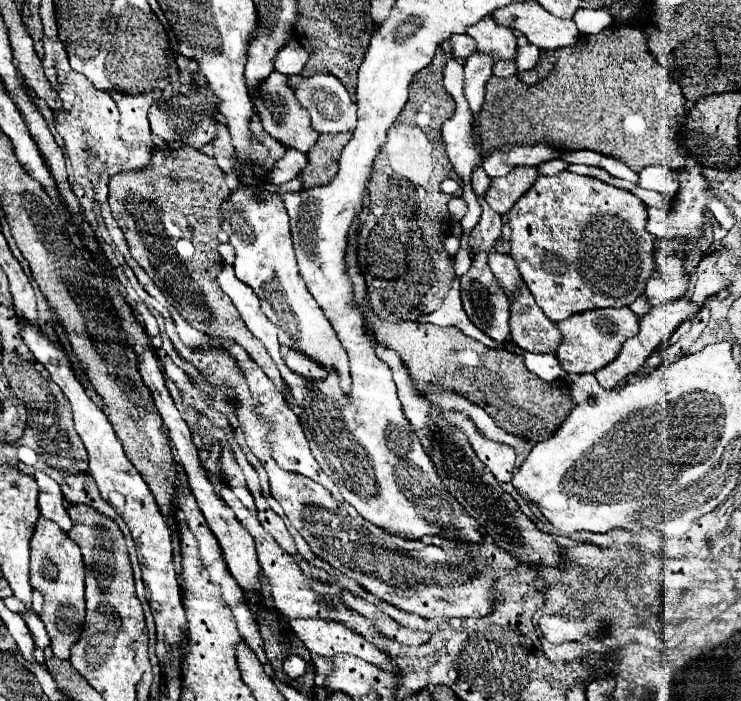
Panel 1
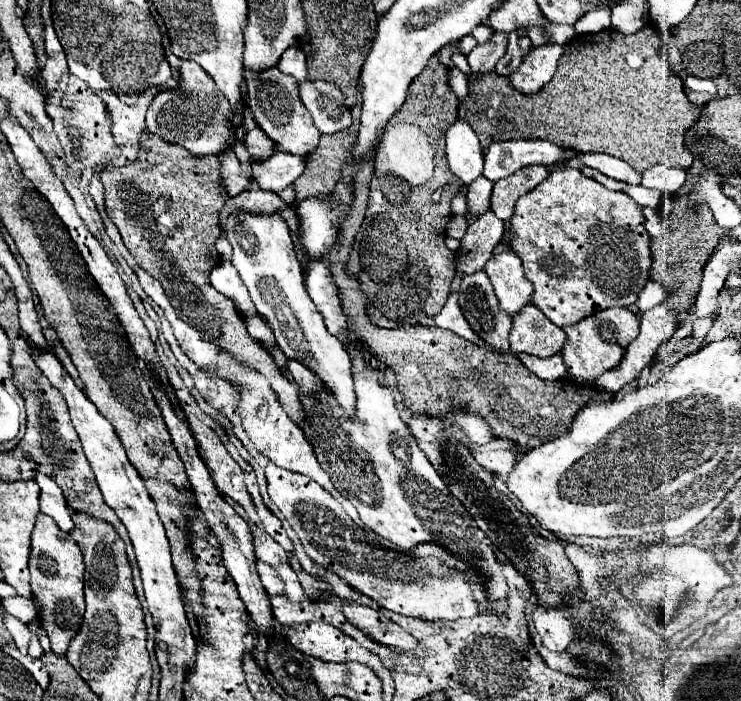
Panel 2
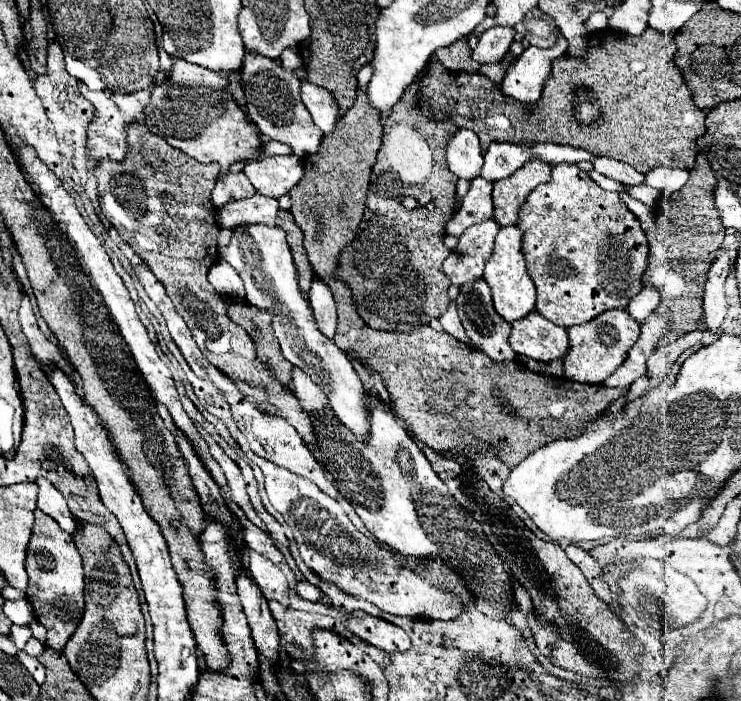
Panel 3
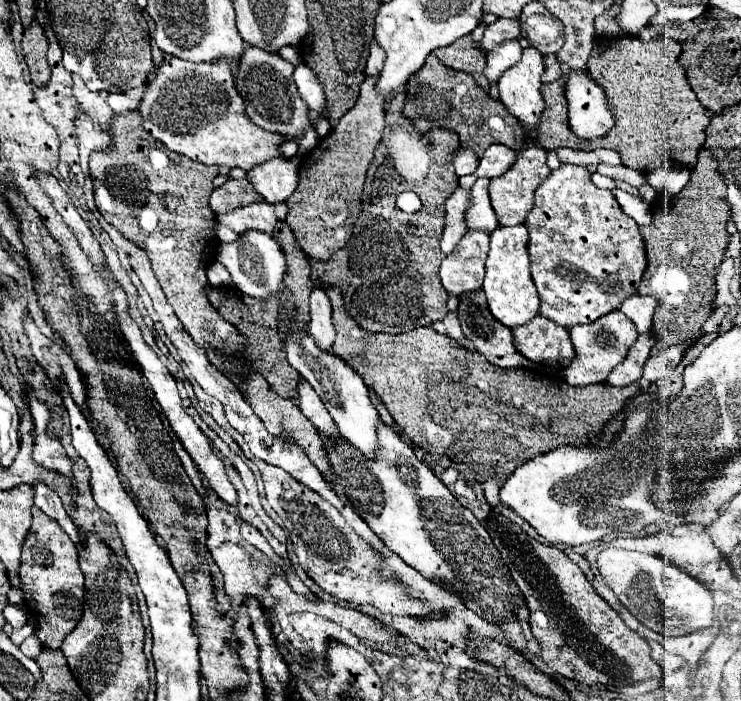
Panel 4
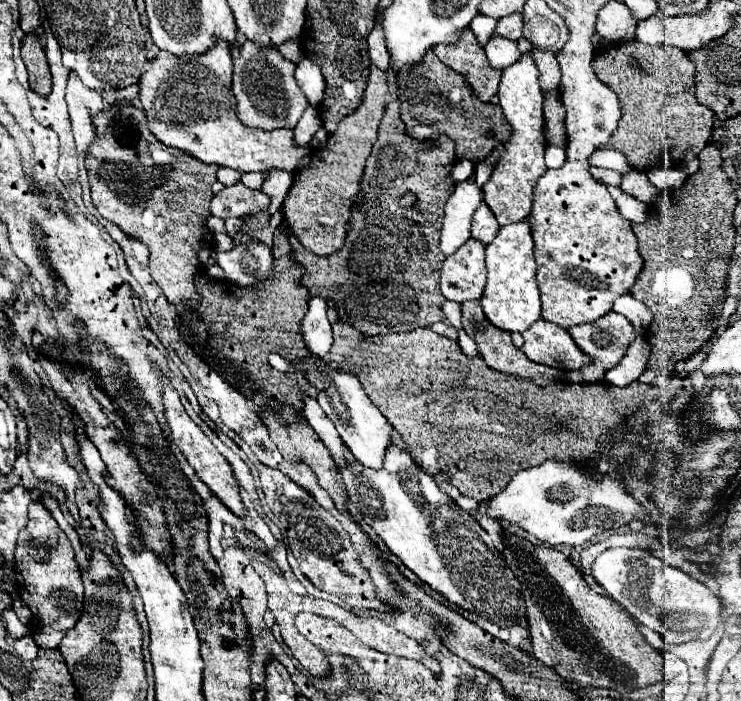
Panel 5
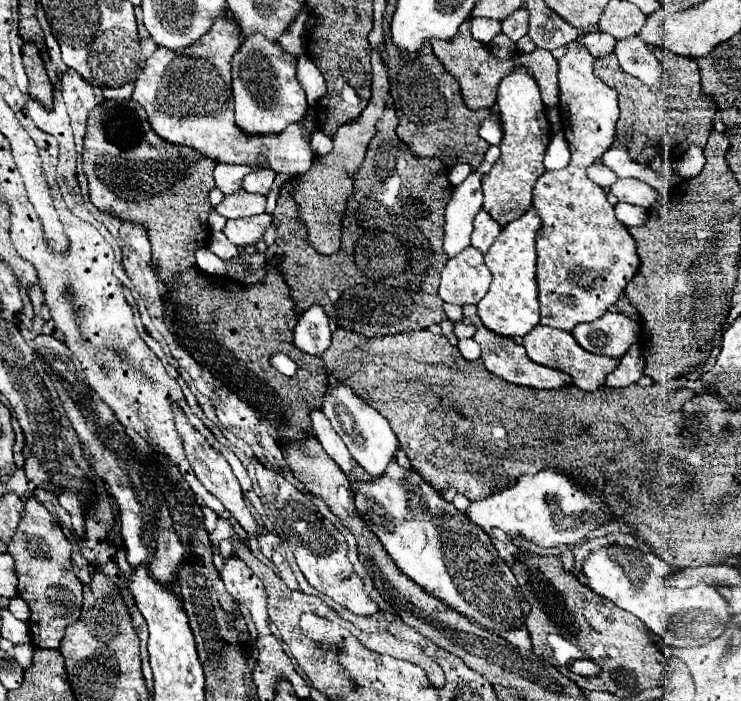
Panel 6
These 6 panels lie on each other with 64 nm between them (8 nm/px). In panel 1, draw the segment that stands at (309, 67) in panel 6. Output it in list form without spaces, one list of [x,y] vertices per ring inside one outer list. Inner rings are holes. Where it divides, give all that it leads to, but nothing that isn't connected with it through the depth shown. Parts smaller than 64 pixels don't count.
[[[318,74],[314,78],[304,76],[288,76],[288,84],[296,94],[296,100],[302,108],[306,108],[312,116],[312,128],[320,134],[336,134],[350,132],[356,128],[356,104],[350,100],[346,88],[332,74]]]

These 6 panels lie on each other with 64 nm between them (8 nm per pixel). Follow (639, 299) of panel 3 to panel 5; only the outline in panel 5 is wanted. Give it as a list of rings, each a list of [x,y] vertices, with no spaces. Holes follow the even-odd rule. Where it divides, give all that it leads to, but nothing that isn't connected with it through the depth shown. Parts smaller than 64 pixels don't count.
[[[630,294],[620,296],[620,300],[616,300],[616,304],[614,304],[614,310],[620,312],[620,314],[624,314],[632,322],[632,326],[636,328],[638,334],[644,334],[644,328],[650,326],[652,310],[644,302],[636,300]]]

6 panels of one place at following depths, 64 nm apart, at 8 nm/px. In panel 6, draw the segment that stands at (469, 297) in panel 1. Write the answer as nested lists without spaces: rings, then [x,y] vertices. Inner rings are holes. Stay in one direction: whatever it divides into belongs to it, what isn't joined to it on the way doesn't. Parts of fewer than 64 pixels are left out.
[[[468,304],[464,306],[464,316],[468,320],[474,322],[476,326],[476,334],[472,336],[480,348],[482,348],[482,360],[484,360],[484,366],[488,368],[488,372],[512,382],[512,384],[520,384],[520,386],[530,386],[530,388],[560,388],[560,386],[566,386],[566,384],[572,384],[572,378],[566,374],[566,372],[556,372],[552,368],[544,368],[532,360],[528,360],[526,352],[522,346],[518,346],[512,338],[508,336],[496,336],[494,332],[488,332],[488,328],[484,328],[484,324],[480,324],[480,316],[476,312],[476,306],[474,304]]]

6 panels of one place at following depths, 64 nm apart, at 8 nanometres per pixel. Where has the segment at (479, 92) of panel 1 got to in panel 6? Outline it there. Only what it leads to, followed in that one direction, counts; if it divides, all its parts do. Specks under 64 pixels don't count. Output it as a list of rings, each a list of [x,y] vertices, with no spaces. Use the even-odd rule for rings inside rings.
[[[524,8],[516,10],[512,16],[502,20],[502,34],[506,34],[510,40],[518,42],[528,30],[528,12]]]

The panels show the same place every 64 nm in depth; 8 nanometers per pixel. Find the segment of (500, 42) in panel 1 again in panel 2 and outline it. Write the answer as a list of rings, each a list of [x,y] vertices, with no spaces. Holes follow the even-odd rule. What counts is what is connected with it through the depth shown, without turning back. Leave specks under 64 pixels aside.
[[[478,24],[474,30],[472,30],[472,36],[478,40],[478,44],[488,44],[488,40],[492,40],[492,28],[486,26],[486,24]]]

